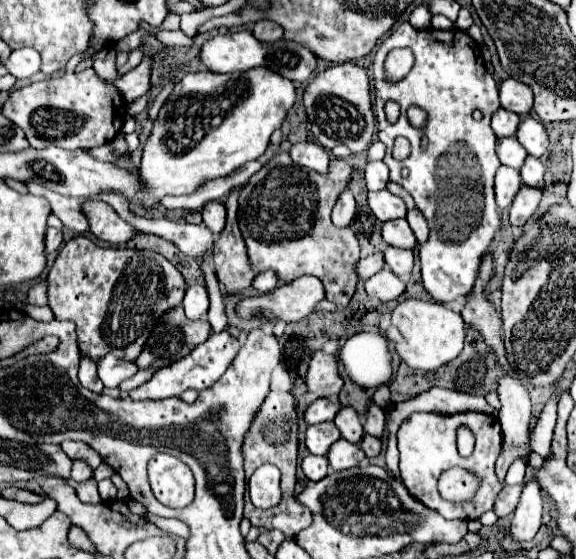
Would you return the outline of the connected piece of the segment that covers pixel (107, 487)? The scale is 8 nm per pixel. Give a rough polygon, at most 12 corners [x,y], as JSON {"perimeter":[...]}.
{"perimeter":[[110,480],[98,482],[104,502],[116,498],[117,488]]}

